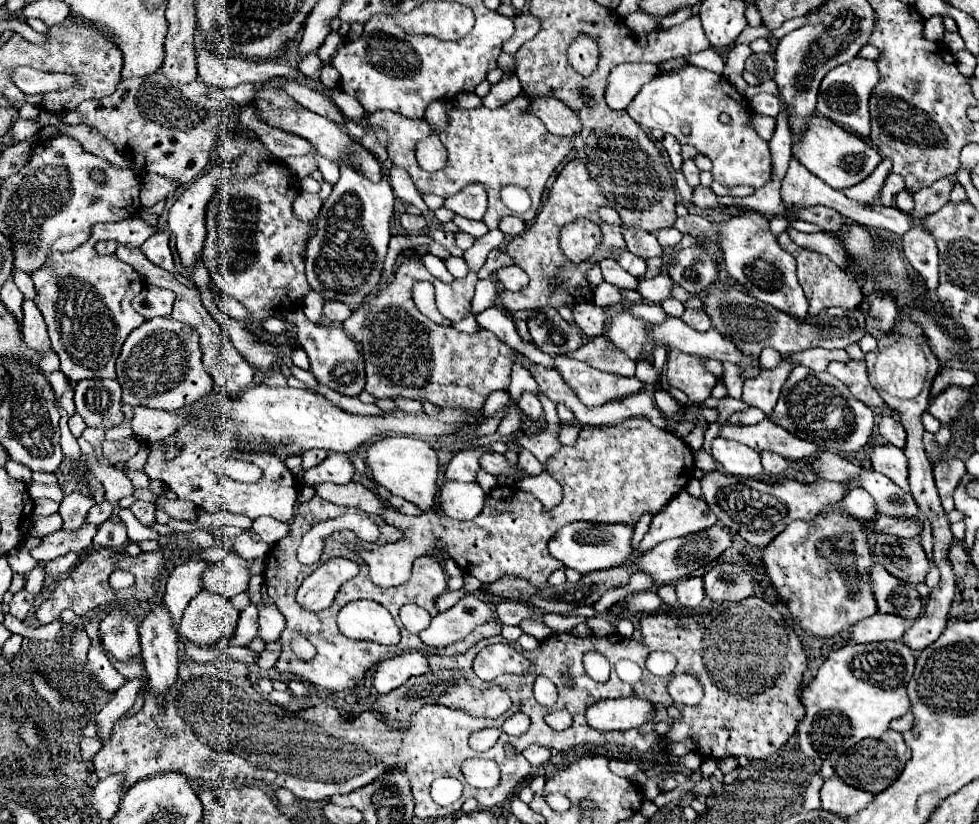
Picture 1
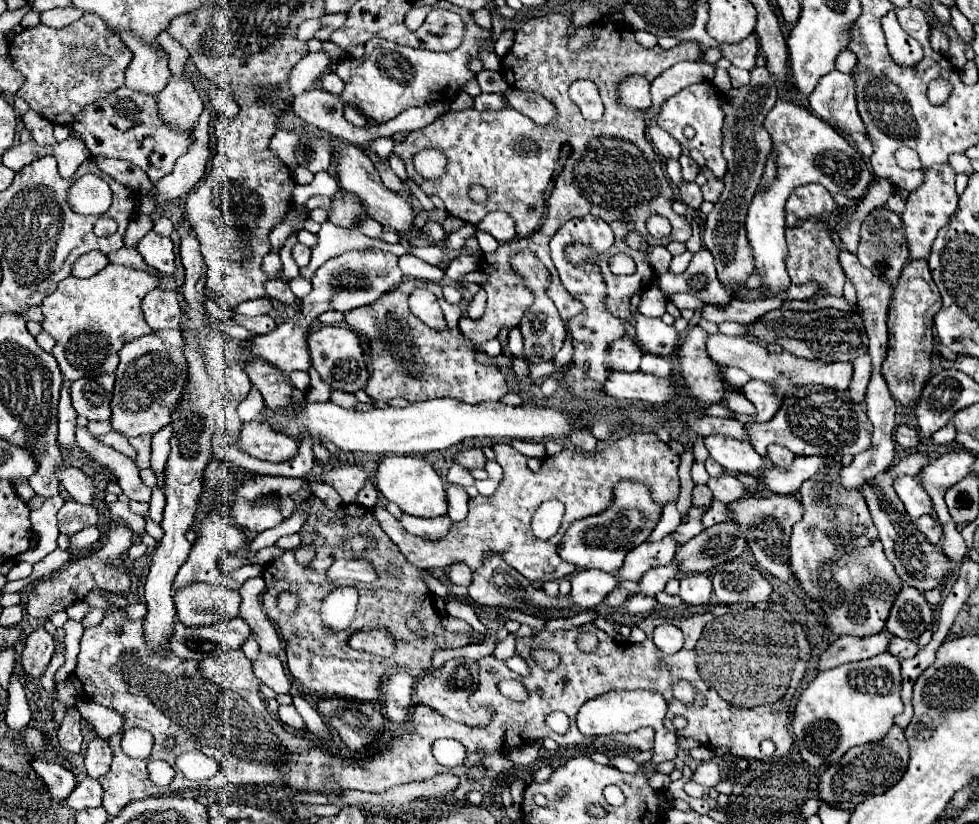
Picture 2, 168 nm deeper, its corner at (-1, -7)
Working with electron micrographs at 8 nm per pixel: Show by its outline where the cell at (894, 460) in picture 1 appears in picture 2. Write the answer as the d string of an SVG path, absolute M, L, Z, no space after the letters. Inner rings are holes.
M897 476L897 482L893 482L893 488L901 502L905 504L905 510L911 518L919 518L923 514L931 514L931 498L925 492L923 486L919 486L919 480L913 476Z

